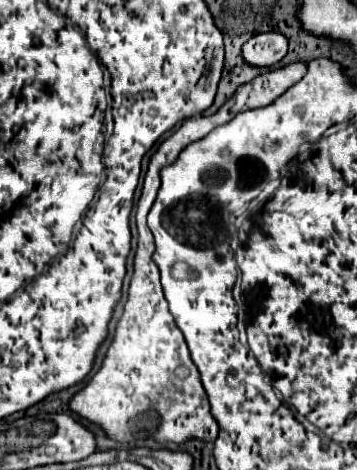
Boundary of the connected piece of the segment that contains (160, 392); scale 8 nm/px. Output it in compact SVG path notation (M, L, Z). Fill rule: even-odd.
M297 62L279 70L265 72L249 82L249 98L243 104L243 86L211 116L187 118L169 138L165 138L155 154L149 160L149 170L143 184L143 194L137 204L137 230L139 230L139 246L133 260L133 278L129 284L129 296L123 308L123 316L117 322L111 346L103 358L103 366L97 374L91 376L87 386L77 392L69 400L71 412L77 412L81 418L89 420L103 428L107 438L131 446L139 438L153 438L155 442L173 442L185 444L191 438L203 442L215 442L217 438L217 422L211 416L207 394L199 382L199 372L189 358L187 344L183 342L181 330L175 326L171 312L167 308L167 300L159 282L159 268L153 262L153 234L147 228L147 214L155 202L157 190L161 186L159 172L163 166L169 166L177 160L181 150L195 140L201 140L213 128L227 124L239 112L263 108L275 102L281 94L285 94L293 84L297 84L305 76L307 64Z

